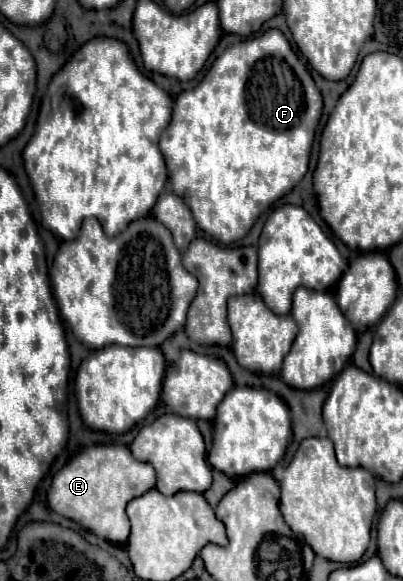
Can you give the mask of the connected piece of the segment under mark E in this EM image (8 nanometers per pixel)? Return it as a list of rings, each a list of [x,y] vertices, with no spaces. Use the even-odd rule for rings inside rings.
[[[94,445],[84,449],[54,475],[46,497],[50,509],[62,517],[80,523],[84,529],[102,539],[112,543],[126,543],[130,535],[126,503],[150,491],[154,483],[154,467],[134,459],[126,445]]]

